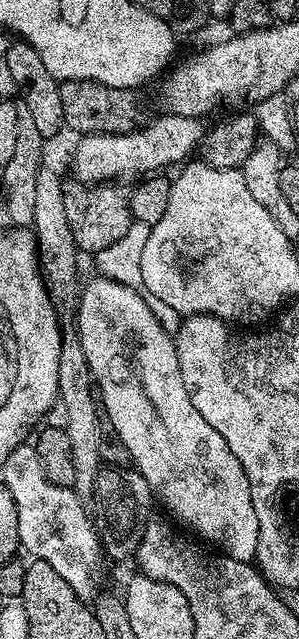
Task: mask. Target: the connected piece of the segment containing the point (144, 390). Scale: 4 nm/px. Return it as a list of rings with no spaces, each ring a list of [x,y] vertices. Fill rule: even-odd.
[[[95,275],[93,279],[87,282],[83,292],[81,289],[76,304],[76,335],[82,343],[84,358],[88,358],[90,375],[100,393],[105,419],[110,419],[114,427],[113,435],[128,446],[133,467],[150,484],[151,493],[170,507],[169,515],[179,525],[187,524],[191,528],[189,531],[195,537],[203,536],[198,538],[207,545],[219,544],[222,547],[219,549],[234,560],[253,561],[258,555],[260,522],[256,522],[248,474],[244,474],[244,466],[240,466],[236,454],[228,450],[224,438],[216,434],[216,430],[204,422],[200,410],[192,406],[192,398],[180,374],[172,336],[162,329],[157,314],[146,305],[141,291],[117,284],[107,276]]]

